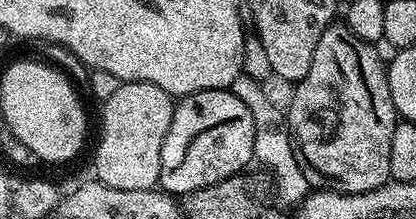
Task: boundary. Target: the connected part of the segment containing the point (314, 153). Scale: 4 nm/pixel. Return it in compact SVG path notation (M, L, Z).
M344 23L329 25L319 35L311 71L293 86L294 97L287 108L289 130L310 186L335 189L339 193L362 193L391 180L391 139L399 114L391 99L386 66L383 61L381 65L381 57L373 49L376 48L370 42L359 39Z

